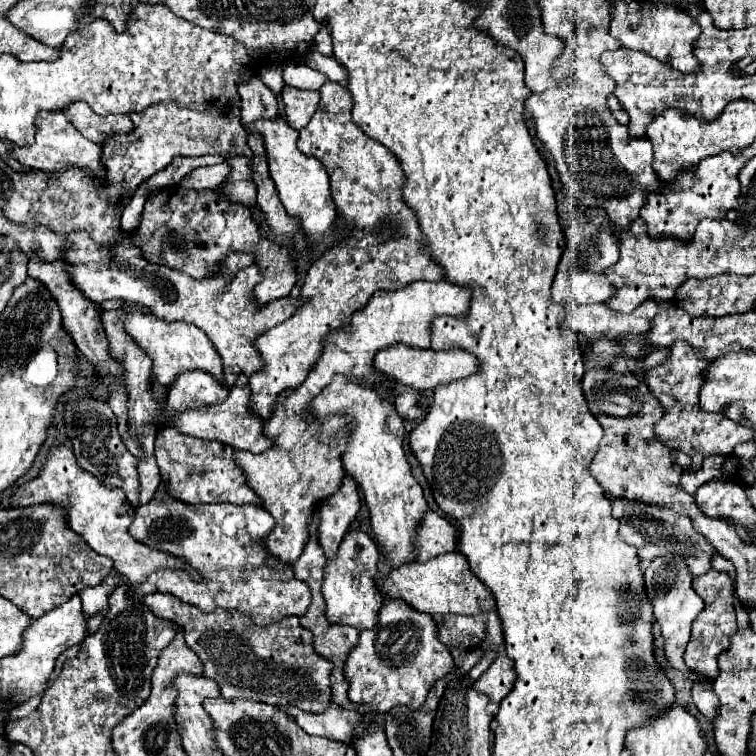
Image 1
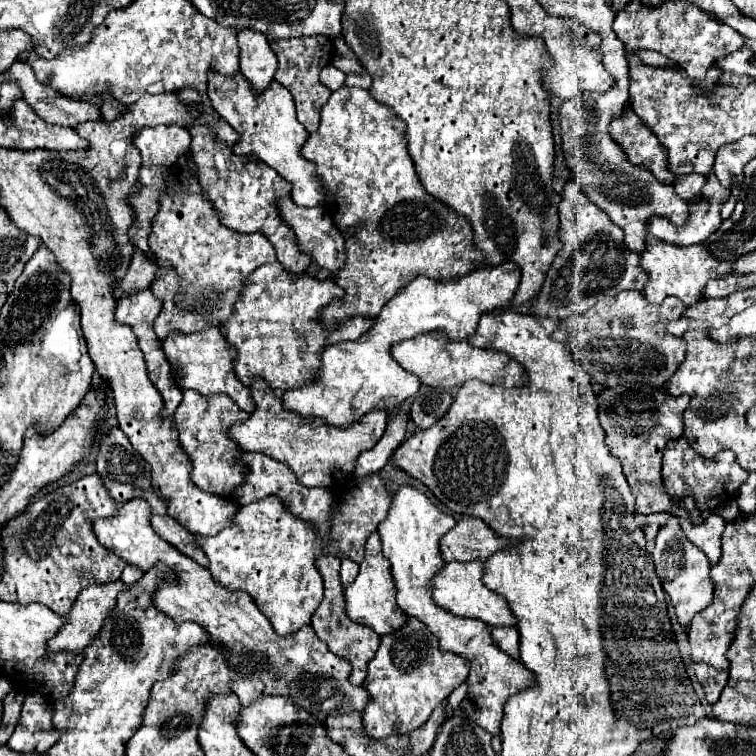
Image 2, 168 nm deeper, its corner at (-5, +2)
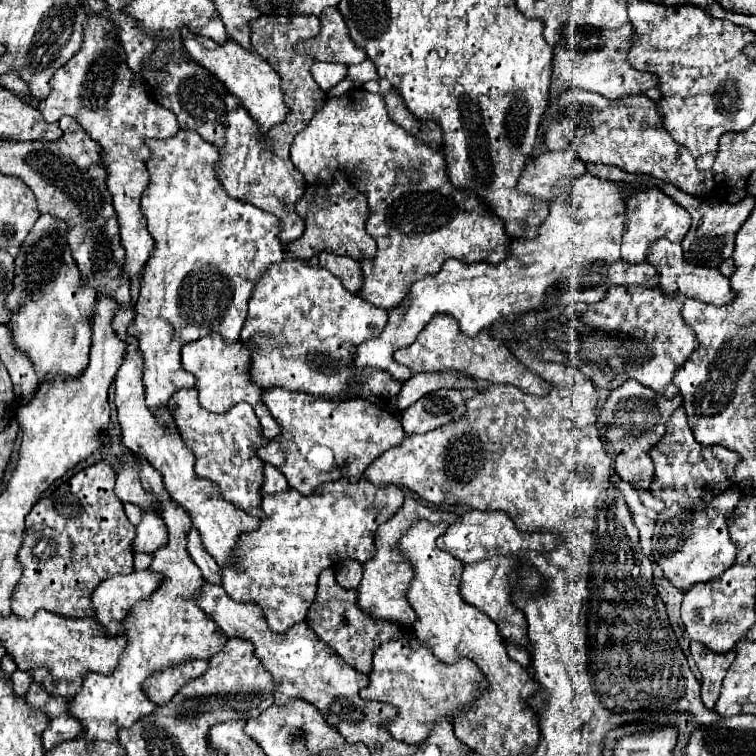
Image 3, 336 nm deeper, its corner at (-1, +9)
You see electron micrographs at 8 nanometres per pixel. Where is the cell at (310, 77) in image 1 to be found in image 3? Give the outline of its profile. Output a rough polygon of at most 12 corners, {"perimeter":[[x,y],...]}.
{"perimeter":[[314,63],[312,77],[330,91],[348,73],[340,63]]}

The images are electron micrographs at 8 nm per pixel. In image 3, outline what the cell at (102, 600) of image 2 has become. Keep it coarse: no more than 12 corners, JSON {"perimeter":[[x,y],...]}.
{"perimeter":[[158,573],[104,579],[90,595],[106,635],[122,633],[130,607],[154,593]]}

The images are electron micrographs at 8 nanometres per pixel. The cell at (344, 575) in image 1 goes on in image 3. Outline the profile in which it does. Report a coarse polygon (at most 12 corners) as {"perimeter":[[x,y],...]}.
{"perimeter":[[408,497],[376,531],[362,565],[356,605],[380,621],[410,627],[410,565],[392,545],[418,521],[454,523]]}

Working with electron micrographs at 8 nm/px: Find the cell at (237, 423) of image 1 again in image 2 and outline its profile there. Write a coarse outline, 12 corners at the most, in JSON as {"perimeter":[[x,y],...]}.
{"perimeter":[[266,380],[256,412],[230,428],[244,452],[286,462],[306,488],[328,488],[374,448],[384,410],[350,428],[286,412]]}

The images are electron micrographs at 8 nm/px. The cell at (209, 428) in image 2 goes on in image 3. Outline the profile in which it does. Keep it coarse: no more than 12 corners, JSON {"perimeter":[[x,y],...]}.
{"perimeter":[[194,387],[168,409],[196,455],[196,475],[262,517],[266,439],[248,403],[226,413]]}

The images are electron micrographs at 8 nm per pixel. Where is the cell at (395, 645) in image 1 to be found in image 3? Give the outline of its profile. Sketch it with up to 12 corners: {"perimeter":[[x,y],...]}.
{"perimeter":[[414,631],[378,645],[362,699],[420,743],[486,689],[474,661],[442,663]]}

